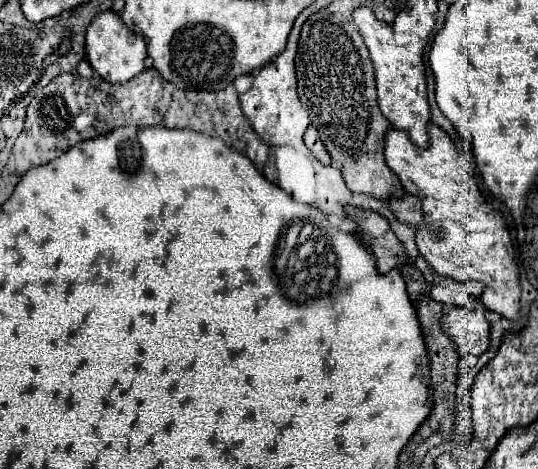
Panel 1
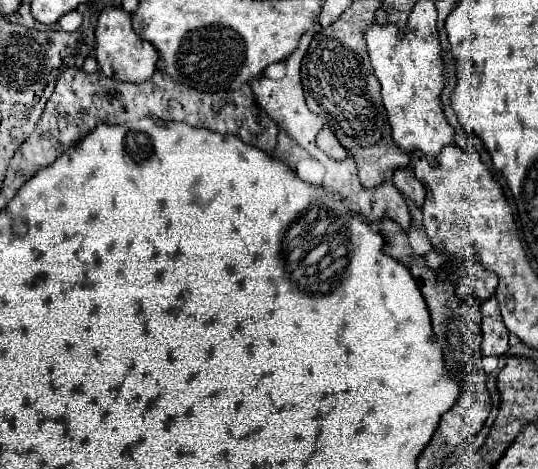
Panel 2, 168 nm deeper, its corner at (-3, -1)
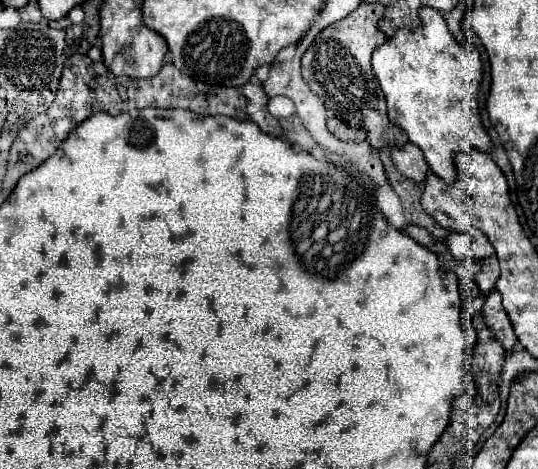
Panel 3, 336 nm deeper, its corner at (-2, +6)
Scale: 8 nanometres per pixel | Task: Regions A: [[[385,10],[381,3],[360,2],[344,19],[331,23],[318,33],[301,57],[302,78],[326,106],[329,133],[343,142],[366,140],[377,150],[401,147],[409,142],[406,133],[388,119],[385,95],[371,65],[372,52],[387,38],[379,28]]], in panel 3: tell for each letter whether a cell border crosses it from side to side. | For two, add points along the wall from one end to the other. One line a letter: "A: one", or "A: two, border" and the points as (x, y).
A: two, border (328, 116), (335, 116), (349, 126), (361, 128), (366, 135), (365, 139)

